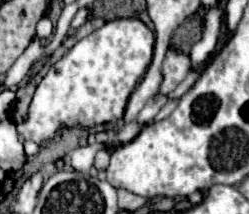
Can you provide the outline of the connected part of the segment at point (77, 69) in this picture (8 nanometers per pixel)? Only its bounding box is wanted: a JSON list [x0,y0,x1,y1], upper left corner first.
[17,18,155,142]

